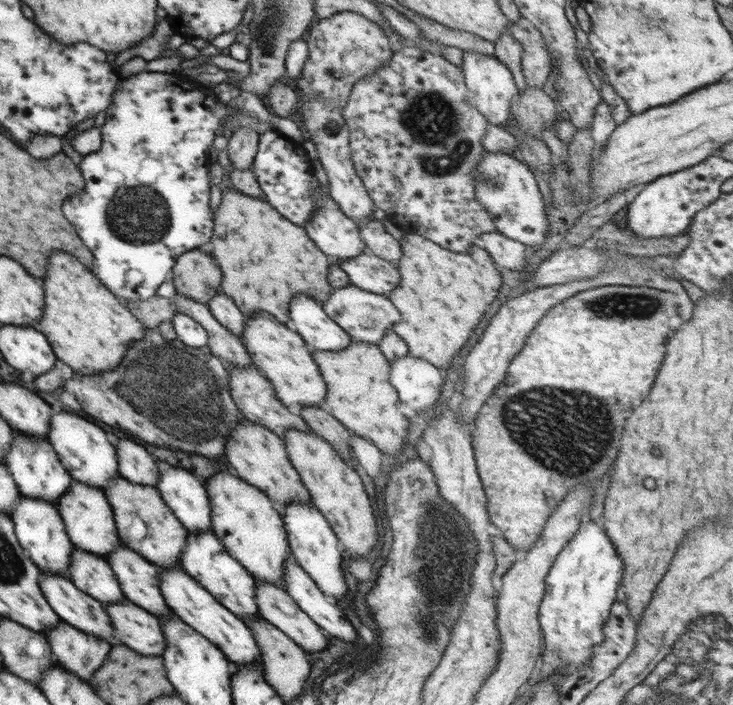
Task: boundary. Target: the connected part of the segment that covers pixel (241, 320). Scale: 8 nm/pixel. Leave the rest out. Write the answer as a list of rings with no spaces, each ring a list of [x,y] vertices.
[[[222,290],[210,298],[208,304],[214,318],[241,338],[242,344],[246,346],[243,339],[243,330],[247,316],[236,306],[236,303]]]

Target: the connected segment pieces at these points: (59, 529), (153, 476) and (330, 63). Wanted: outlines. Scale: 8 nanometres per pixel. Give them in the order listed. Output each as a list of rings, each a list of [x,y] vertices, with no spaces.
[[[20,495],[17,503],[13,504],[10,517],[14,520],[15,535],[20,546],[36,562],[40,572],[48,571],[55,575],[68,577],[67,568],[68,565],[71,565],[71,554],[74,546],[67,533],[66,524],[63,522],[62,513],[57,506],[44,499]]]
[[[133,438],[119,439],[115,446],[119,473],[130,482],[158,488],[158,461]]]
[[[338,12],[329,18],[320,19],[308,31],[310,35],[305,41],[310,60],[305,65],[310,66],[310,62],[314,62],[320,70],[334,72],[338,78],[354,76],[354,80],[359,81],[375,73],[394,53],[385,30],[356,12]]]

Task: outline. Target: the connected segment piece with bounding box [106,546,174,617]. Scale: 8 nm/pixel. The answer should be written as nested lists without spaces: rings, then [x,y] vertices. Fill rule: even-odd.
[[[116,547],[107,556],[125,598],[157,617],[174,615],[160,592],[159,567],[130,547]]]

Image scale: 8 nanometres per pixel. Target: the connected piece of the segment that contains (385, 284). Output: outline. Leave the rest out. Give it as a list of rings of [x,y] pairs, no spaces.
[[[371,252],[339,262],[350,283],[361,290],[383,294],[389,298],[392,290],[400,286],[398,267]]]

